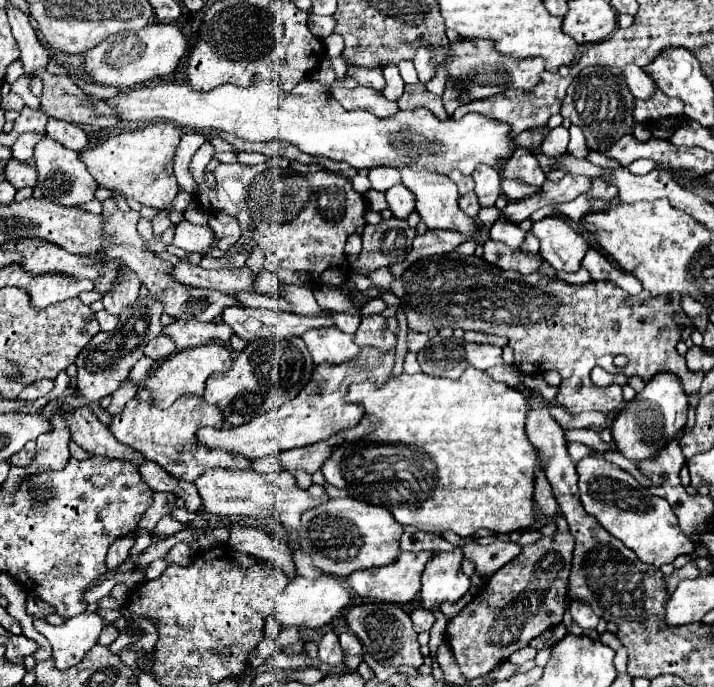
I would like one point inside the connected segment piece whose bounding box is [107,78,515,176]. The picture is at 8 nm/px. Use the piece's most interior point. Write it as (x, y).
(307, 118)

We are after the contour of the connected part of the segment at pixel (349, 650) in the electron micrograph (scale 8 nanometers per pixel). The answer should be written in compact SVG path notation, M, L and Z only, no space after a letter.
M343 632L343 634L339 634L339 640L341 640L341 648L347 656L359 656L363 652L361 642L355 638L355 634Z

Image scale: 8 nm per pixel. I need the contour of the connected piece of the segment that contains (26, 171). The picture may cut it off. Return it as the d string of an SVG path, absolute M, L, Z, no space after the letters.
M11 158L7 162L7 168L5 168L5 176L11 178L11 182L17 186L17 188L25 188L25 186L35 186L37 184L37 172L31 168L31 166L25 166L21 164L19 160Z

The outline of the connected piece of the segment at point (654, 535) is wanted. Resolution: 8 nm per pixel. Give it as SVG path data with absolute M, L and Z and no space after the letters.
M589 458L589 464L583 464L581 502L587 514L595 516L609 534L619 538L645 564L659 568L663 564L671 564L681 554L695 552L693 540L679 528L669 502L659 496L651 496L645 490L641 492L641 484L629 472L611 462Z

